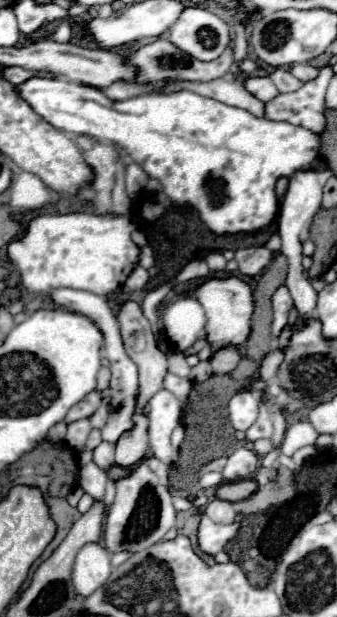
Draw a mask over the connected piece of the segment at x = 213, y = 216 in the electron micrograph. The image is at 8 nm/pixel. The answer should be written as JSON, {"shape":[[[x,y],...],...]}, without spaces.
{"shape":[[[30,78],[16,90],[54,128],[122,146],[148,176],[162,184],[172,202],[194,206],[214,234],[256,232],[270,224],[278,212],[278,198],[274,198],[278,178],[308,168],[320,148],[316,132],[258,118],[188,90],[144,94],[122,102],[110,102],[98,88],[60,78]]]}

